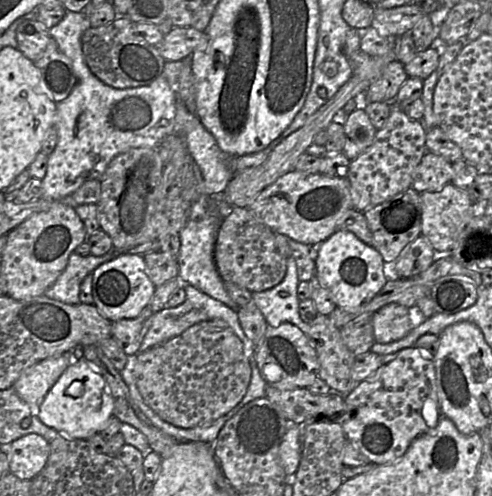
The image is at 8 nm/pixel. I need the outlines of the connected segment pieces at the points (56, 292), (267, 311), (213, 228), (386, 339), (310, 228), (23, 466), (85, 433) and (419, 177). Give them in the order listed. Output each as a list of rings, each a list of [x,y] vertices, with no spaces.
[[[73,252],[66,268],[54,284],[47,289],[45,295],[66,304],[80,304],[79,294],[83,279],[99,265],[115,256],[117,255],[112,252],[103,256],[82,256]]]
[[[290,256],[287,259],[284,279],[275,287],[252,292],[252,295],[268,325],[277,327],[283,322],[289,322],[308,336],[310,325],[302,320],[299,313],[300,299],[297,296],[299,282],[296,261]]]
[[[195,202],[191,205],[187,223],[179,233],[181,245],[177,257],[178,278],[183,284],[193,285],[237,311],[239,306],[228,294],[214,261],[214,246],[218,229],[217,220],[208,213],[202,202]]]
[[[390,303],[373,315],[376,343],[386,344],[404,338],[413,328],[409,309],[397,303]]]
[[[291,169],[266,187],[247,208],[274,232],[312,247],[317,247],[339,230],[343,215],[354,209],[347,178],[295,169]]]
[[[38,434],[25,435],[5,447],[9,473],[20,480],[31,480],[45,467],[50,443]]]
[[[73,359],[72,363],[48,391],[35,415],[46,426],[68,438],[87,440],[98,434],[113,417],[114,399],[101,373],[87,359]]]
[[[426,150],[413,172],[411,187],[419,194],[422,192],[436,192],[451,183],[452,178],[452,163],[444,157]]]

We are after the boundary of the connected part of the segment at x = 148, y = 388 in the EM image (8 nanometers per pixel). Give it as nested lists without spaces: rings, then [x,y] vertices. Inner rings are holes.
[[[221,319],[199,322],[181,335],[136,356],[134,376],[141,396],[163,420],[177,427],[200,426],[228,413],[242,400],[251,382],[251,367],[243,343],[228,323]]]

